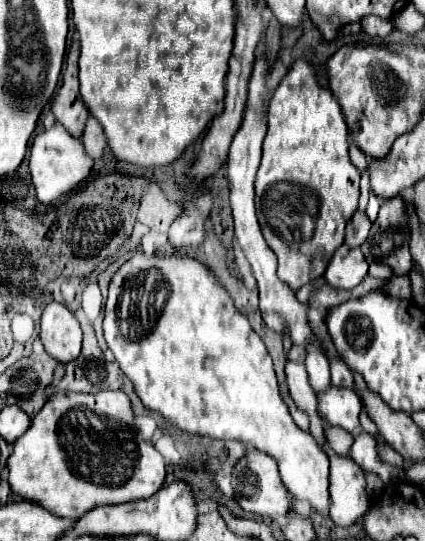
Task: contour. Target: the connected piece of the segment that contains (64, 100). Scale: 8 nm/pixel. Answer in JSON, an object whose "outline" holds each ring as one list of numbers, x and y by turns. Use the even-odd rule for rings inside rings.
{"outline":[[78,38,72,42,68,58,66,58,66,70,64,70,64,78,62,78,62,88,58,90,54,104,52,104,52,112,56,116,56,120,74,136,80,138,82,130,86,126,88,120,88,108,82,102,82,96,78,92,78,56,80,56,80,46,78,46]]}

